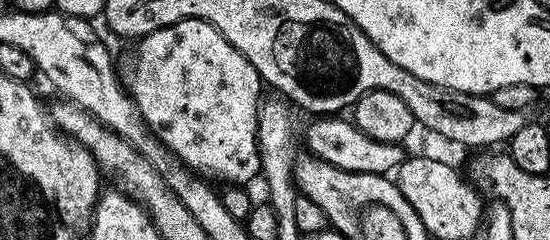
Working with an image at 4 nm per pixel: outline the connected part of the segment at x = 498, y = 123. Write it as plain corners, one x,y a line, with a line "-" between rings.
387,63
386,83
383,87
387,93
397,94
398,98
409,107
417,125
428,128
450,142
470,148
482,148
498,143
506,144
522,126
528,123
525,111
505,110
488,96
452,92
418,78
410,71
403,70
397,63

